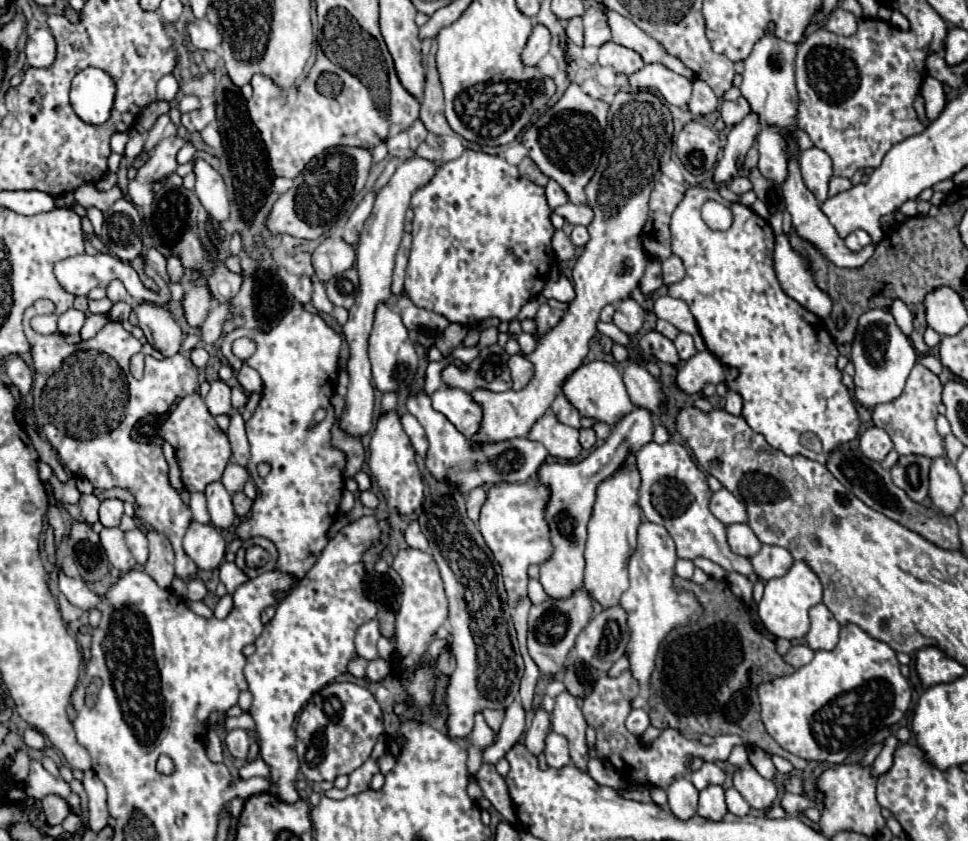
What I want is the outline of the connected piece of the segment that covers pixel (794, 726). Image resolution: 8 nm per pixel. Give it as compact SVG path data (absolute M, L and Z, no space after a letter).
M844 625L840 629L840 643L832 651L816 651L814 659L796 669L792 675L778 677L758 687L762 703L762 721L770 737L784 749L806 761L824 761L830 765L844 763L844 759L862 743L864 737L874 735L882 727L898 723L910 705L910 685L900 673L896 653L882 641L872 639L858 625Z

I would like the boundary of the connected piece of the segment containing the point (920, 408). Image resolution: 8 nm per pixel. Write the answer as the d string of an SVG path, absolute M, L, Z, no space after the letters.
M916 363L906 379L906 387L902 395L890 403L882 403L878 407L872 407L872 423L880 429L884 429L894 449L900 455L926 455L926 457L942 457L944 455L944 441L936 431L936 417L938 417L938 405L942 397L942 383L938 375L934 375L924 365Z

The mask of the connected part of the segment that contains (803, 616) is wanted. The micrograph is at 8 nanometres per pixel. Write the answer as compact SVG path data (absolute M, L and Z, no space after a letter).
M794 561L786 575L770 579L764 585L764 597L758 603L758 615L764 623L764 627L772 635L782 637L782 639L802 639L810 629L808 609L820 601L822 601L820 579L804 561Z

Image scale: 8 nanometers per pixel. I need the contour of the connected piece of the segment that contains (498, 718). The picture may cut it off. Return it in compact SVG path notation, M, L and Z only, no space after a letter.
M482 711L482 713L484 713L486 723L492 727L492 731L498 731L504 719L504 711Z

